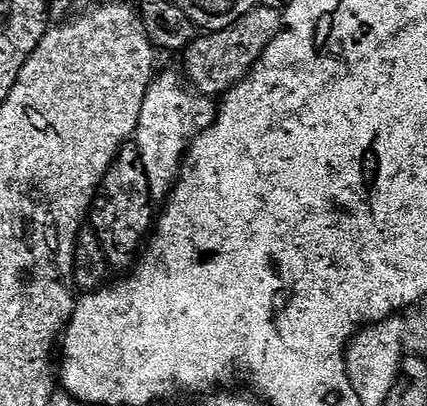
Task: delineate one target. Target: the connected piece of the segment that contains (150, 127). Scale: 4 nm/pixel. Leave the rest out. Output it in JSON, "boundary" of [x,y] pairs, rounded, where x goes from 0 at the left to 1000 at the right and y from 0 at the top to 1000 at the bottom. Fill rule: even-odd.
{"boundary":[[[405,180],[382,182],[370,200],[365,192],[342,219],[321,286],[316,365],[328,387],[330,411],[340,416],[342,441],[349,443],[347,473],[358,480],[361,475],[386,480],[398,473],[445,347],[464,320],[492,305],[494,281],[504,268],[501,251],[496,259],[489,251],[496,246],[487,236],[464,234],[426,209],[415,202],[415,190]]]}

